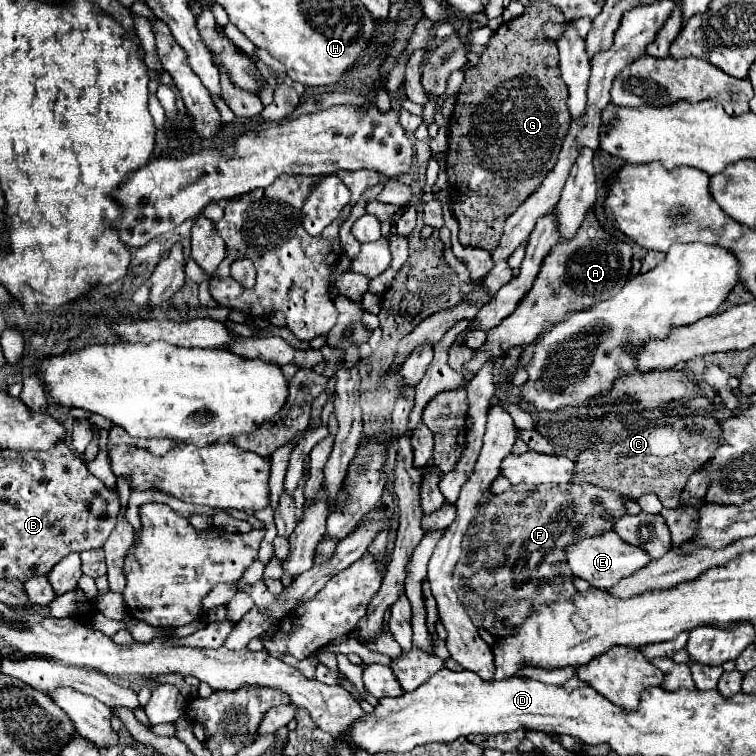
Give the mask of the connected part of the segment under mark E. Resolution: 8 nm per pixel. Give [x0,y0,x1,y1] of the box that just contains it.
[565,531,651,589]

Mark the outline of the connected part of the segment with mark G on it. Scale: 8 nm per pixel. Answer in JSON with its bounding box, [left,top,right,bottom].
[447,1,571,251]

